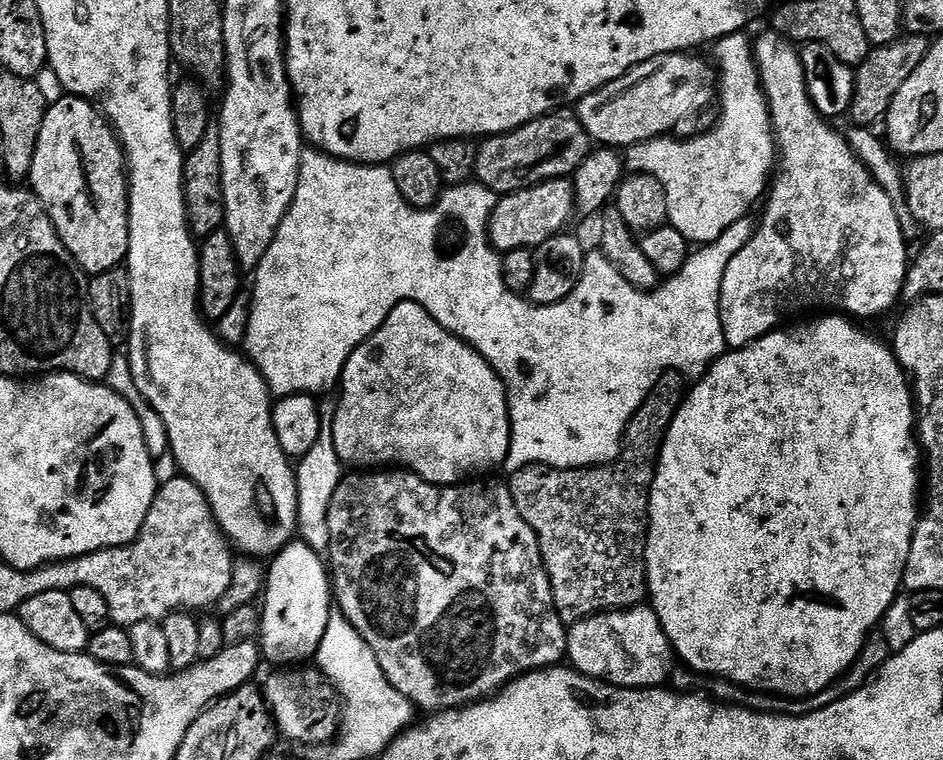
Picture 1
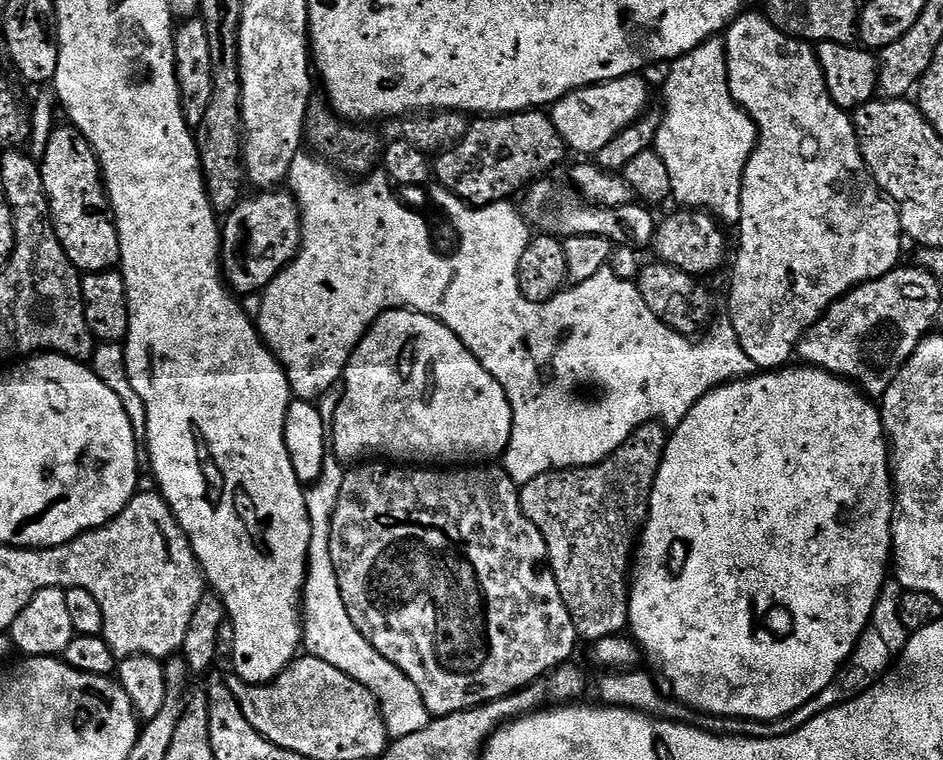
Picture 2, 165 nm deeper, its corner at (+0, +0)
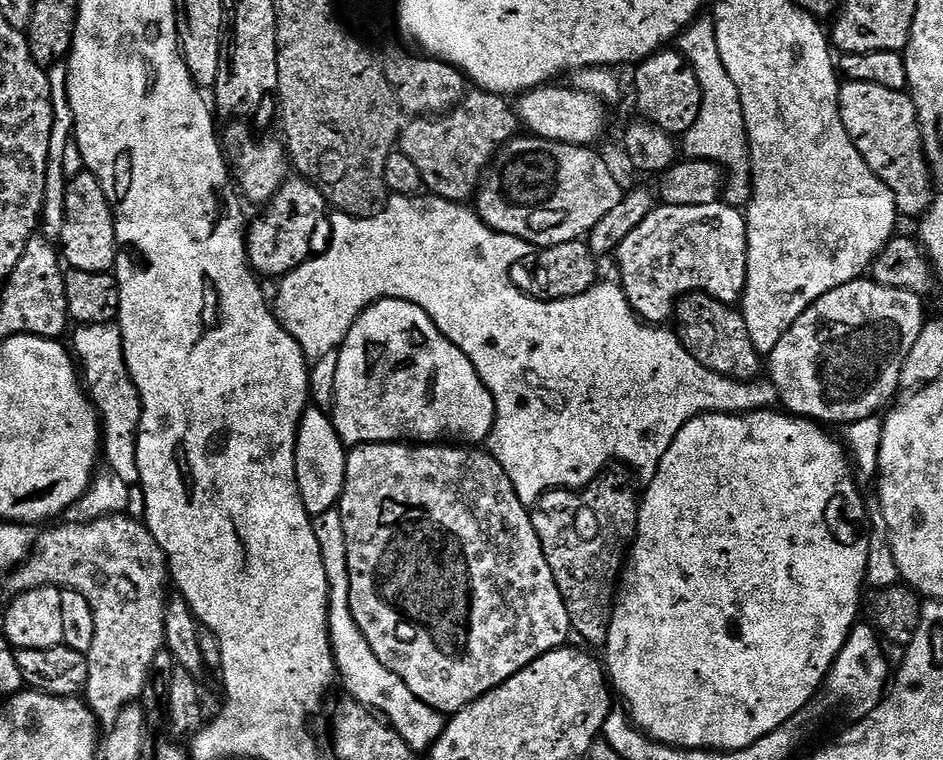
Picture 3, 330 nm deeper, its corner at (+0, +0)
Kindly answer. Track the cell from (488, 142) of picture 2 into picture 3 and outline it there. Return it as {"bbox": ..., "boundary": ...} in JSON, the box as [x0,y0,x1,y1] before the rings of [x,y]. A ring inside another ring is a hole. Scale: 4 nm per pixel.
{"bbox":[398,90,522,202],"boundary":[[[472,90],[439,118],[407,121],[409,124],[400,132],[398,151],[418,170],[421,185],[431,195],[453,202],[466,202],[473,197],[494,149],[513,139],[522,128],[517,113],[508,112],[504,100],[500,94]]]}

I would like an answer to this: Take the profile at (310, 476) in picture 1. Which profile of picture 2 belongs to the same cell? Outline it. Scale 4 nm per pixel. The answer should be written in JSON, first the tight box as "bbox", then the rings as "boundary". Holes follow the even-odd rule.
{"bbox":[302,458,430,737],"boundary":[[[329,458],[324,461],[322,474],[313,484],[307,485],[304,497],[310,518],[310,550],[308,551],[308,577],[304,580],[302,597],[303,647],[307,655],[317,656],[331,666],[336,666],[350,678],[356,679],[372,692],[380,707],[380,714],[388,727],[389,737],[418,734],[430,722],[426,702],[418,694],[418,686],[398,670],[354,626],[350,614],[346,614],[346,602],[342,602],[342,590],[338,590],[338,574],[334,574],[334,558],[330,558],[330,526],[334,522],[334,510],[338,506],[338,494],[342,494],[342,482],[346,468],[341,461]]]}

